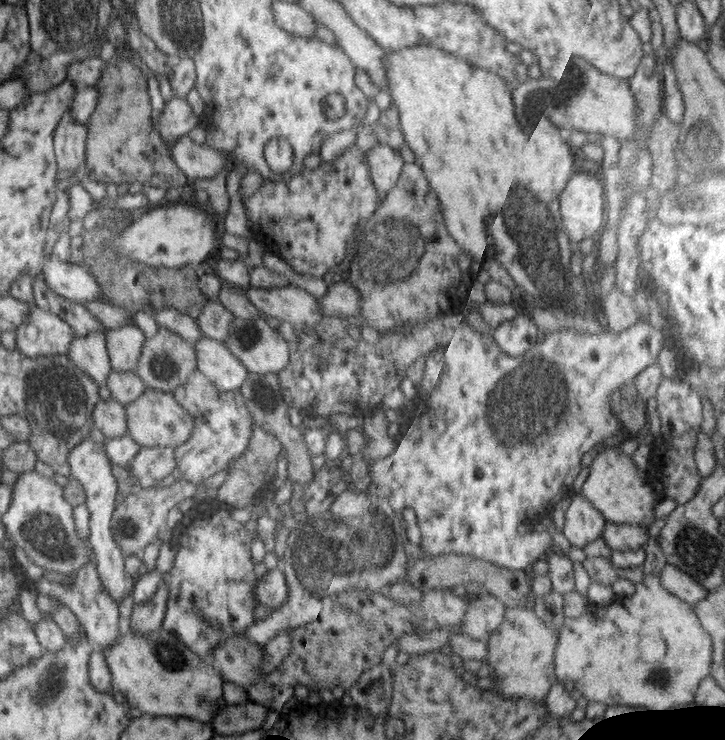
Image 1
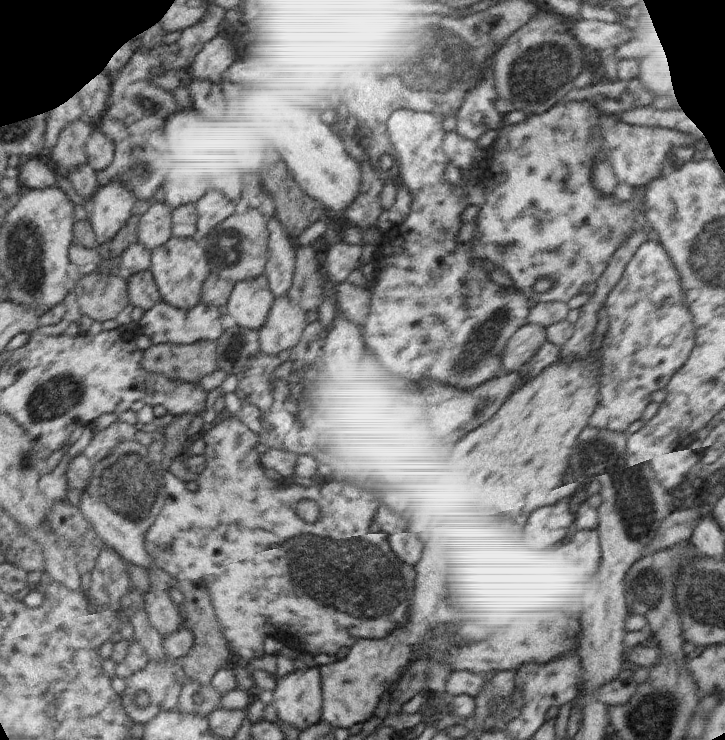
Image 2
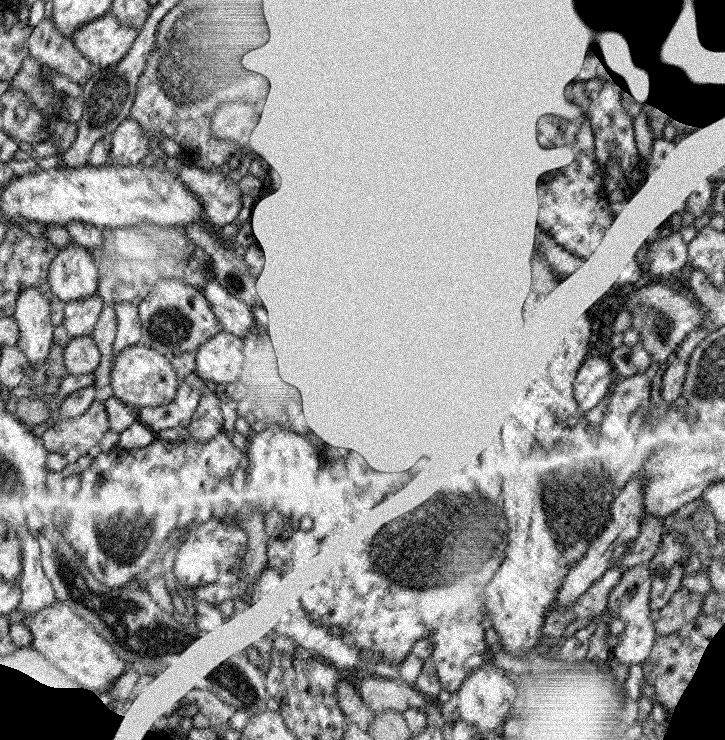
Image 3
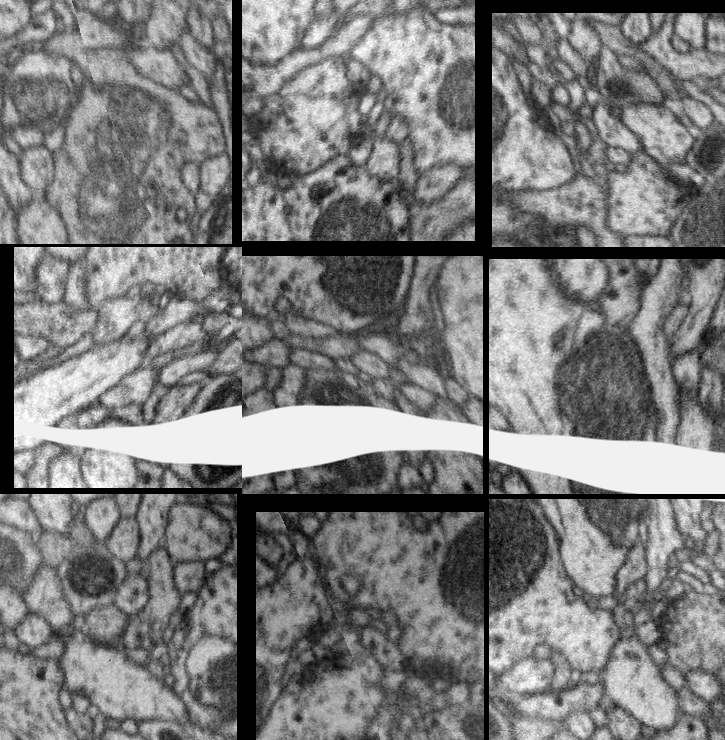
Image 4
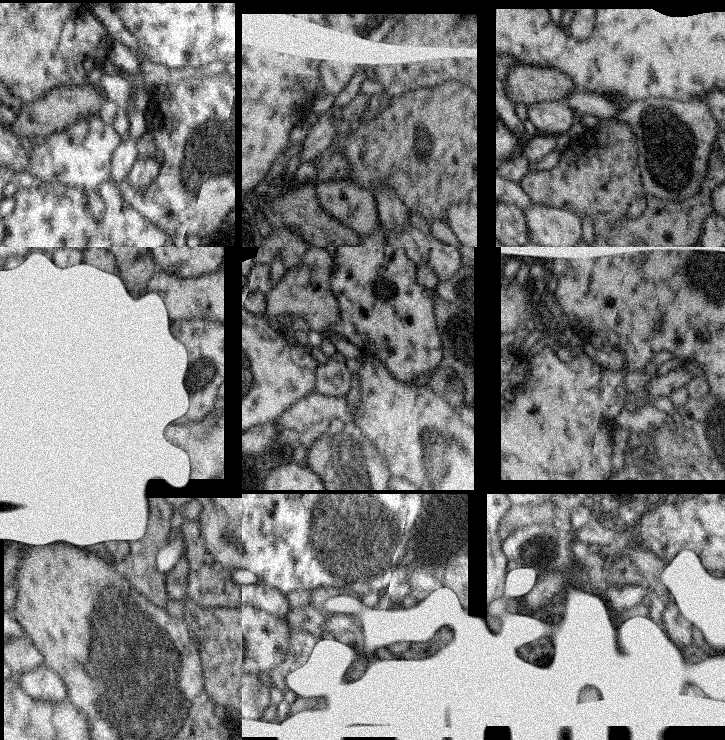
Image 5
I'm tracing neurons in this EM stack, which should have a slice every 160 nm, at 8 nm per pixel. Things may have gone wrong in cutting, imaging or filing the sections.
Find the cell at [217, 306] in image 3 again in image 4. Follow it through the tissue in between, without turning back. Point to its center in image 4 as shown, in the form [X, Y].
[275, 353]

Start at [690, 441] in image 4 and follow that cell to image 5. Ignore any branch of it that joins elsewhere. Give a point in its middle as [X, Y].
[362, 471]

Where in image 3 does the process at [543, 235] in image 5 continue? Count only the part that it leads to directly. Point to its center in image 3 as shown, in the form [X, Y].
[105, 42]

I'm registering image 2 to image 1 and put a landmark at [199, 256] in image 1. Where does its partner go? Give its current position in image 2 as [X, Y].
[339, 219]

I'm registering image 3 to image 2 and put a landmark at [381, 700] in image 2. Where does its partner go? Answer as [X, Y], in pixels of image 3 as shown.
[547, 629]

